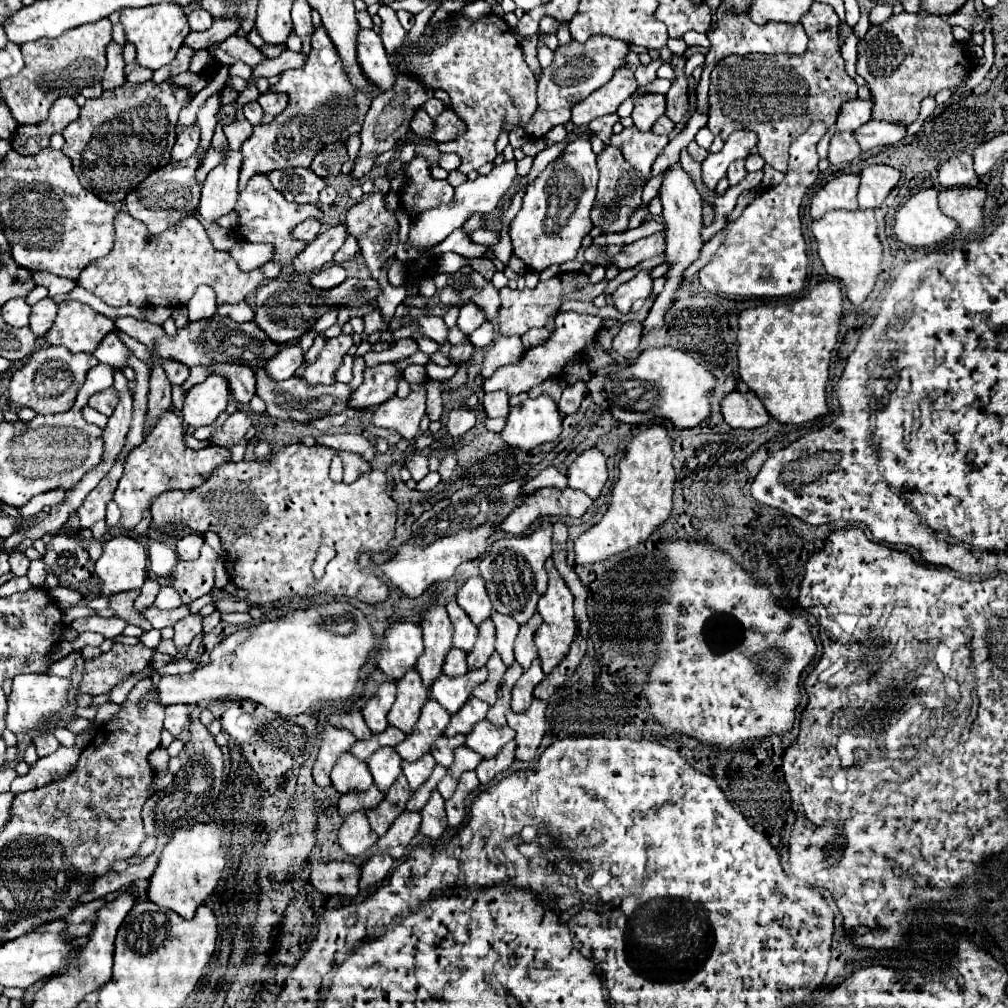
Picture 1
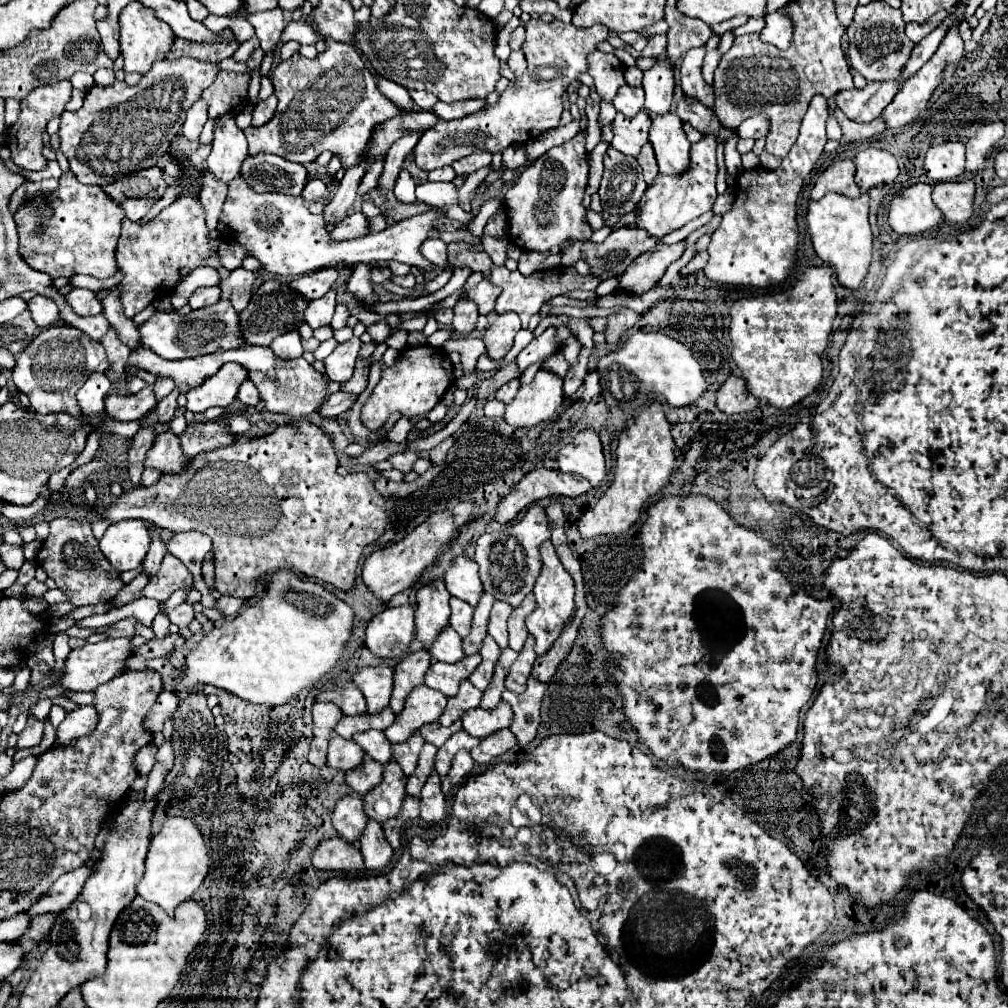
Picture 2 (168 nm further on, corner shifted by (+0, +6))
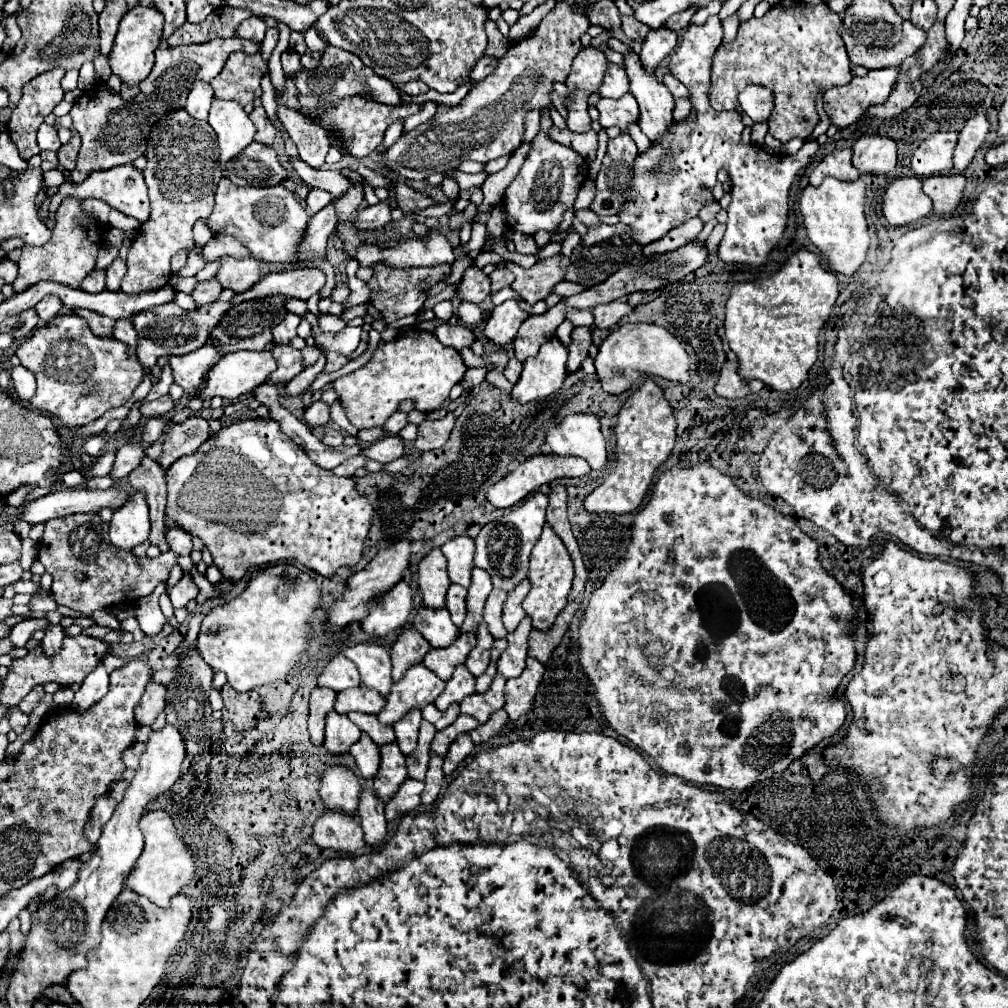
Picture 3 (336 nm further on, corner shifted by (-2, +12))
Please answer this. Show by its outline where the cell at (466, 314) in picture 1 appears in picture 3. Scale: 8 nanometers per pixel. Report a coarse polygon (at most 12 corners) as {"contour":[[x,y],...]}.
{"contour":[[508,268],[490,274],[492,294],[510,286],[516,276]]}

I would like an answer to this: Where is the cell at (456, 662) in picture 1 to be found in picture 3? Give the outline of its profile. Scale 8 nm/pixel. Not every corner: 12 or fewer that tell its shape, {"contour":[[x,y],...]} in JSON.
{"contour":[[422,606],[414,628],[432,648],[458,636],[446,608]]}

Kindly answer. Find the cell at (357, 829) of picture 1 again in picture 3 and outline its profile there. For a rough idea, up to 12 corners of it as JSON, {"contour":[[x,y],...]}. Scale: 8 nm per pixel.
{"contour":[[346,766],[320,778],[326,808],[356,816],[360,782]]}

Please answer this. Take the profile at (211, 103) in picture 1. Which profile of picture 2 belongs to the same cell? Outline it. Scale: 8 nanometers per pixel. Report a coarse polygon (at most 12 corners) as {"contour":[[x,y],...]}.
{"contour":[[218,72],[202,92],[208,116],[246,100],[246,74]]}

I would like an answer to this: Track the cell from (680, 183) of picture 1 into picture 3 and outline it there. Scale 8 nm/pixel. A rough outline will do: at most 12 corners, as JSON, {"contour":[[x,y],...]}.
{"contour":[[636,52],[624,54],[638,126],[658,140],[674,120],[670,90],[644,70]]}

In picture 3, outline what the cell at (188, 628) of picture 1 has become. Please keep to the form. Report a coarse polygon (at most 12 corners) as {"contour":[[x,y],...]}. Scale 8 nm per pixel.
{"contour":[[184,572],[182,580],[170,590],[174,608],[186,606],[198,596],[198,586]]}

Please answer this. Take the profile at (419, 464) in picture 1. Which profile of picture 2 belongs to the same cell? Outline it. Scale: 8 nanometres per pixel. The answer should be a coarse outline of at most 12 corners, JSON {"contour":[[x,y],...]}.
{"contour":[[398,452],[390,458],[394,468],[412,472],[416,452]]}

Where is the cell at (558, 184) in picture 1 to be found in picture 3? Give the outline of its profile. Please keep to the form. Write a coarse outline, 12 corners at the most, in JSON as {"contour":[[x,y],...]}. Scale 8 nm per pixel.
{"contour":[[550,116],[504,192],[506,224],[554,232],[588,176],[546,136]]}

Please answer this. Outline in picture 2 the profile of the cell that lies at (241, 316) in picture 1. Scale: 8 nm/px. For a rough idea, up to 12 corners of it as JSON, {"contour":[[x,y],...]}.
{"contour":[[244,268],[220,282],[222,298],[242,312],[252,298],[254,274]]}

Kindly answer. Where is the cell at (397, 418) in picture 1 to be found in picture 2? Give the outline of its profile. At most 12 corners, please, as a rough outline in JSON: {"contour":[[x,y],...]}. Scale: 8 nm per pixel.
{"contour":[[444,348],[402,350],[362,406],[376,430],[424,418],[454,384]]}

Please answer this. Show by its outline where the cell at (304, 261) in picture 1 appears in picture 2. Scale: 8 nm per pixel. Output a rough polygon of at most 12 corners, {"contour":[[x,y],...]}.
{"contour":[[362,212],[346,216],[330,228],[336,242],[368,234],[368,220]]}

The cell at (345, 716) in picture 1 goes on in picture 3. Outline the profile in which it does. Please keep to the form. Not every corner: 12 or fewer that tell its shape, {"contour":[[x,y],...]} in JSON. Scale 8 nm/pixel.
{"contour":[[336,654],[318,676],[334,692],[360,686],[356,664]]}

